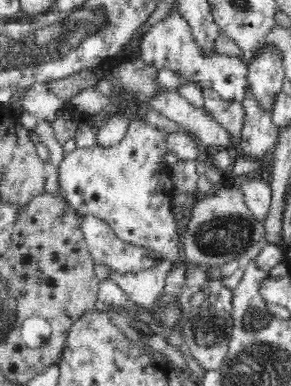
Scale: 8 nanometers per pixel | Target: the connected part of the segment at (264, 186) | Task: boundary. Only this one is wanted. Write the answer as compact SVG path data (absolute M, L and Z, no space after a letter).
M246 178L246 180L239 182L239 192L247 207L254 213L254 216L262 224L265 224L272 198L270 184L262 182L258 178Z

